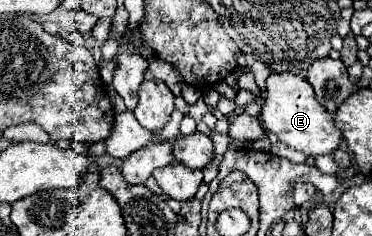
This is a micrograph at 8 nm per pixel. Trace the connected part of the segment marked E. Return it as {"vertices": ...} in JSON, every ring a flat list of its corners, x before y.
{"vertices":[[271,73,265,81,265,103,261,107,261,123,267,131,275,133,285,145,307,157,333,153,341,141,333,117,317,103,309,81,293,73]]}

